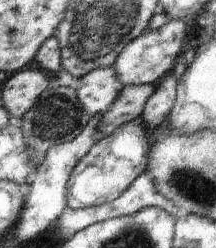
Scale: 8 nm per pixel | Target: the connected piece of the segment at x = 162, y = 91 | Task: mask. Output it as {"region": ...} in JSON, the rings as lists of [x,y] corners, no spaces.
{"region":[[[173,73],[165,75],[158,83],[153,96],[145,103],[139,122],[157,129],[165,122],[176,99],[177,78]]]}

